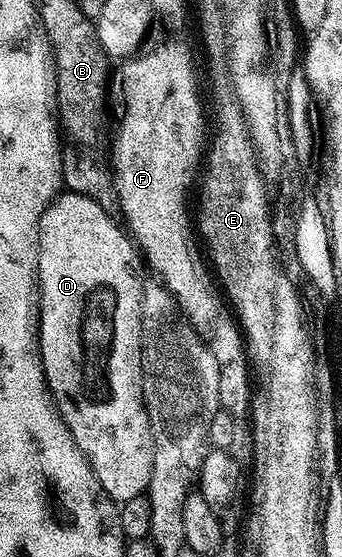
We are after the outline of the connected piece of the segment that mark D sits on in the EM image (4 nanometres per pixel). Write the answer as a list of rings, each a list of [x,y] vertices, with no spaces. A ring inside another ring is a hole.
[[[66,190],[64,193],[58,194],[57,198],[53,200],[52,203],[49,204],[49,208],[43,213],[43,217],[39,221],[39,229],[37,230],[37,286],[39,288],[39,342],[41,345],[41,364],[43,365],[43,369],[45,370],[45,380],[47,381],[47,385],[49,386],[49,394],[53,397],[53,403],[57,406],[58,413],[61,414],[61,419],[67,425],[67,429],[71,433],[71,437],[75,437],[75,445],[79,445],[79,449],[84,453],[87,457],[87,461],[91,465],[91,469],[95,473],[95,477],[99,481],[99,485],[109,494],[109,498],[113,500],[114,503],[120,505],[127,501],[130,501],[131,498],[135,498],[139,495],[145,495],[149,489],[149,482],[151,481],[151,469],[153,468],[153,442],[151,441],[151,425],[149,424],[149,418],[147,417],[147,409],[145,408],[145,402],[143,401],[143,389],[141,388],[141,341],[143,338],[143,287],[142,284],[137,284],[137,279],[133,276],[133,271],[129,266],[133,263],[133,251],[135,255],[135,244],[130,238],[128,234],[123,230],[122,224],[120,222],[117,223],[113,220],[114,216],[110,214],[110,212],[104,211],[102,207],[99,206],[95,201],[91,201],[91,197],[87,197],[86,195],[78,195],[77,192]],[[111,283],[117,283],[117,381],[111,381],[111,383],[117,383],[117,385],[113,385],[113,397],[111,399],[107,399],[109,403],[107,405],[103,405],[103,411],[99,411],[99,417],[97,417],[97,411],[95,411],[95,417],[93,417],[93,413],[91,413],[91,407],[89,407],[89,395],[87,397],[83,397],[83,393],[79,391],[79,357],[81,357],[81,351],[83,351],[83,341],[87,339],[87,333],[91,335],[93,331],[95,331],[95,325],[97,325],[97,357],[101,359],[101,355],[105,355],[105,349],[107,347],[111,347],[113,343],[115,343],[115,333],[109,333],[109,313],[111,313],[111,289],[113,289],[113,285]]]

